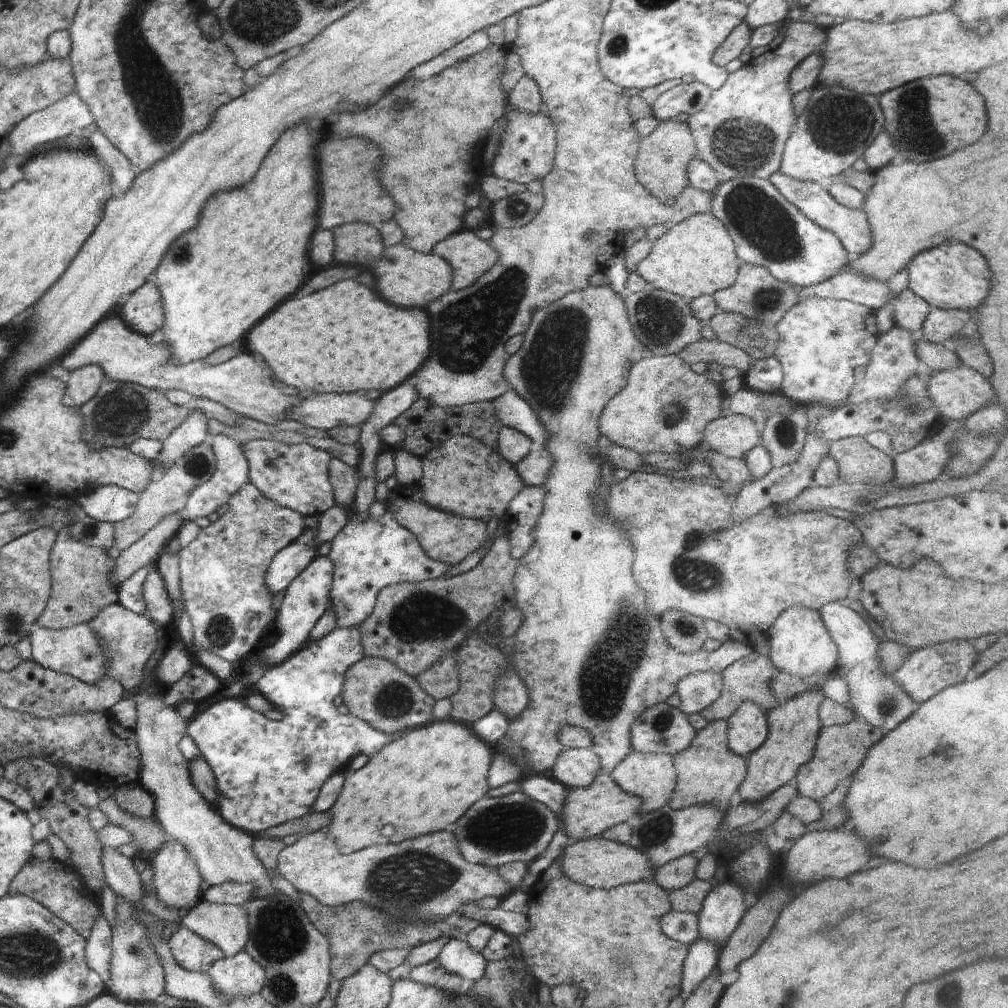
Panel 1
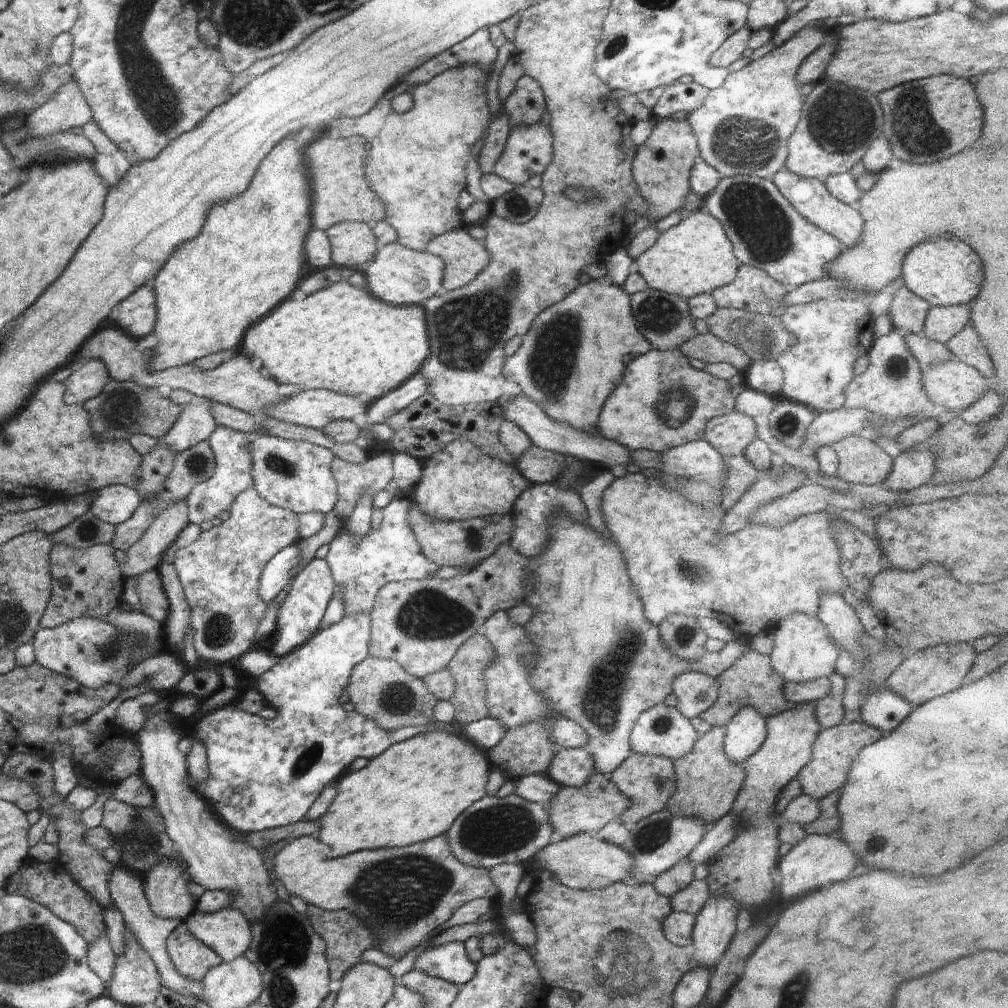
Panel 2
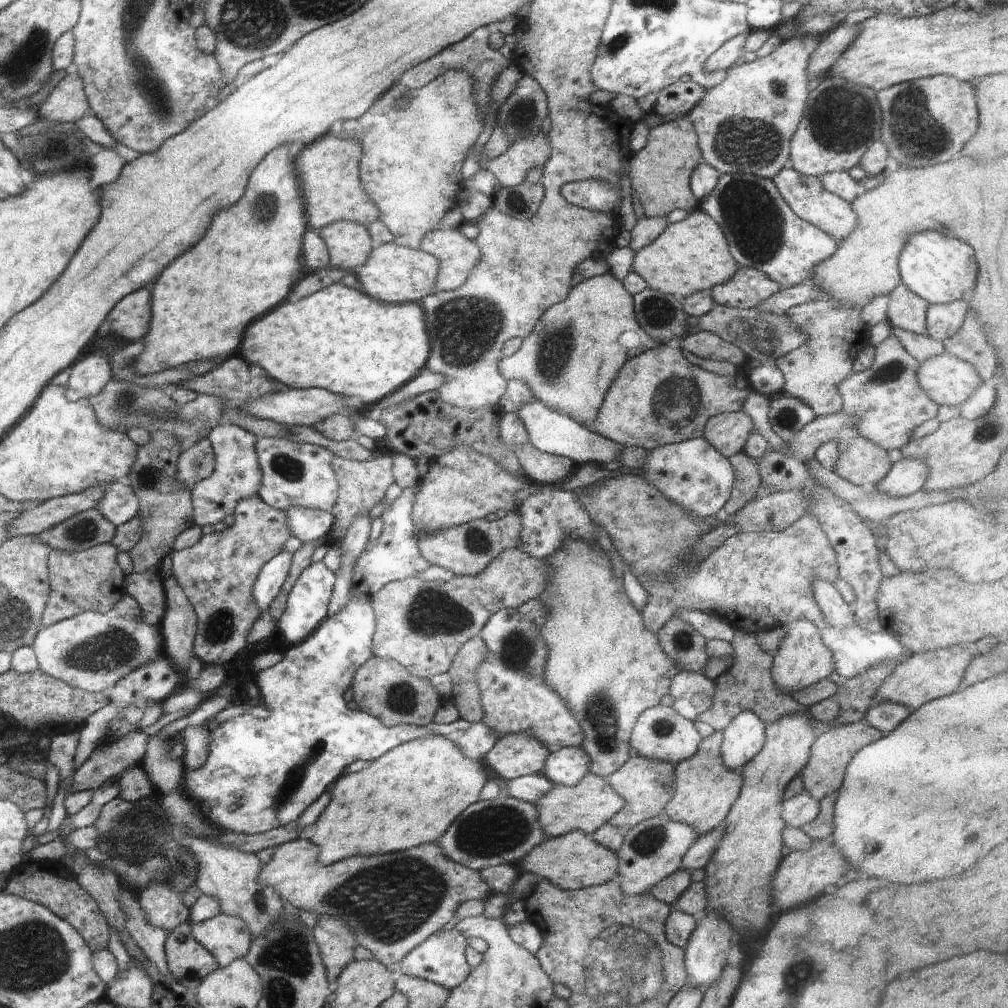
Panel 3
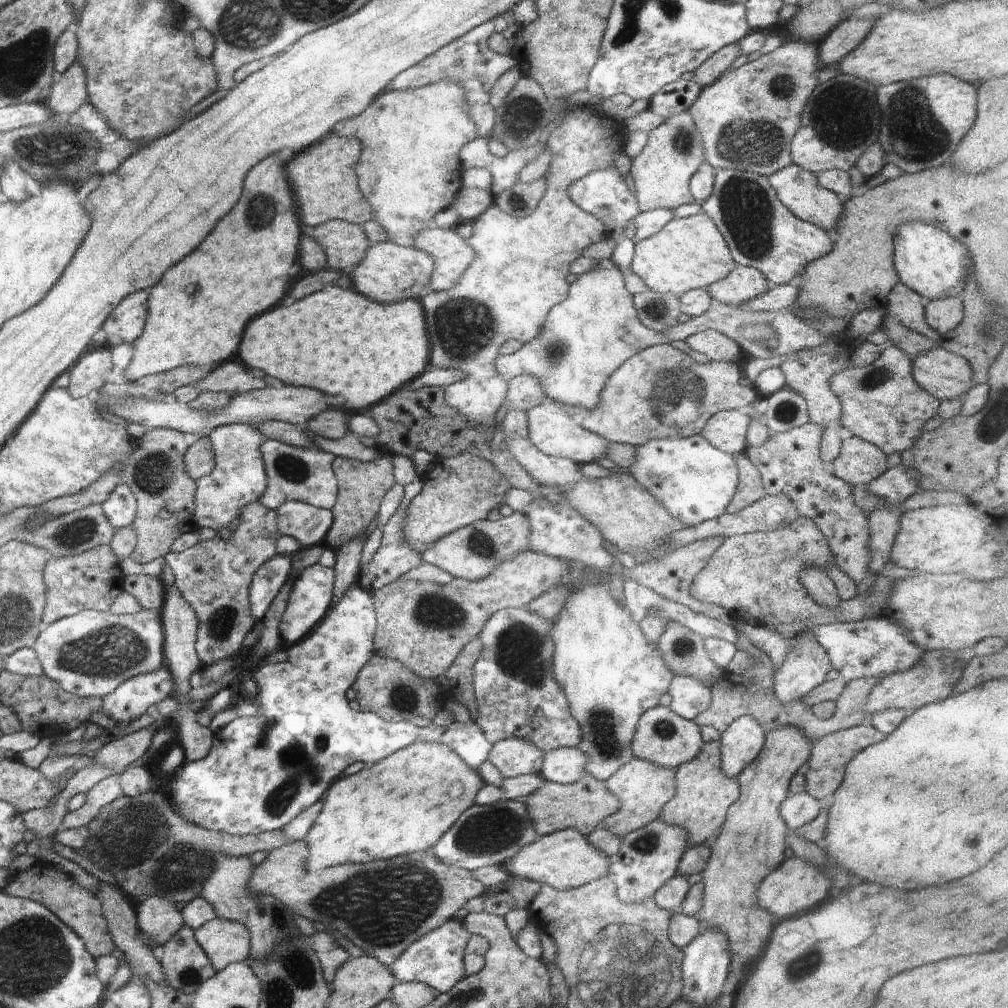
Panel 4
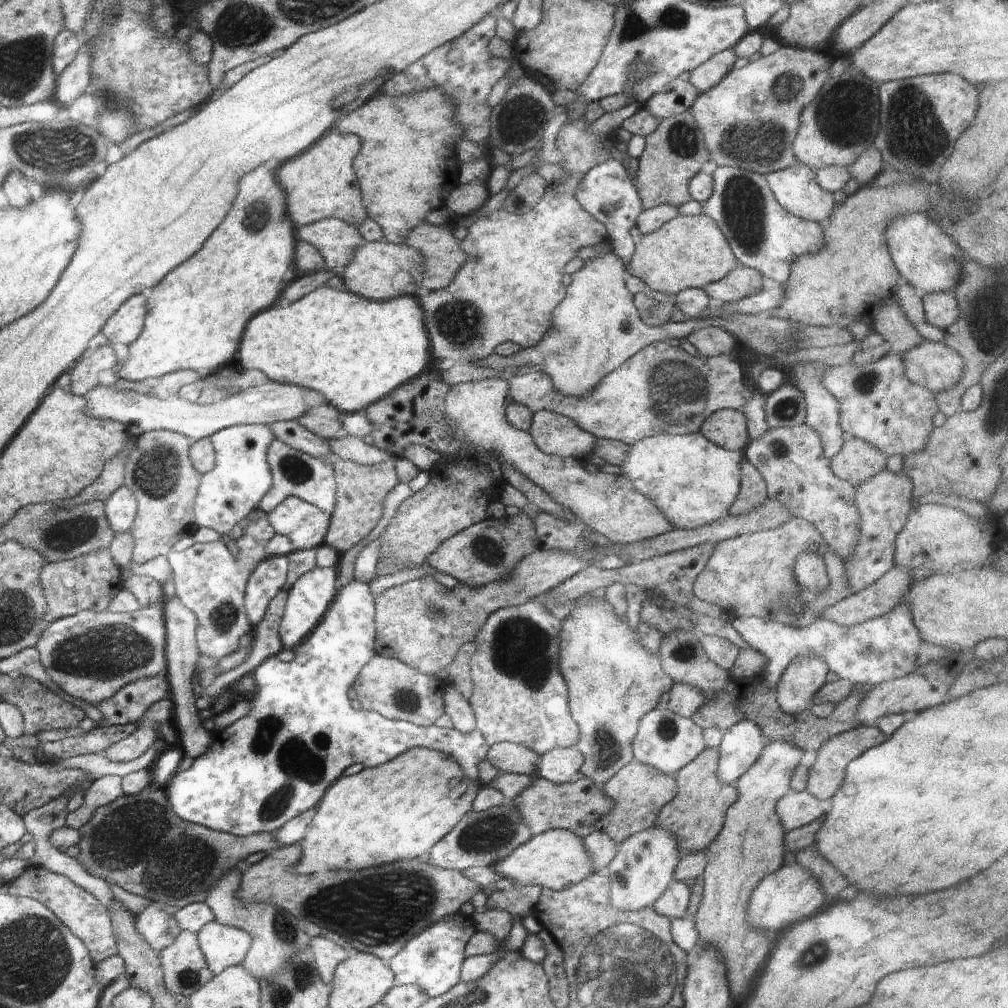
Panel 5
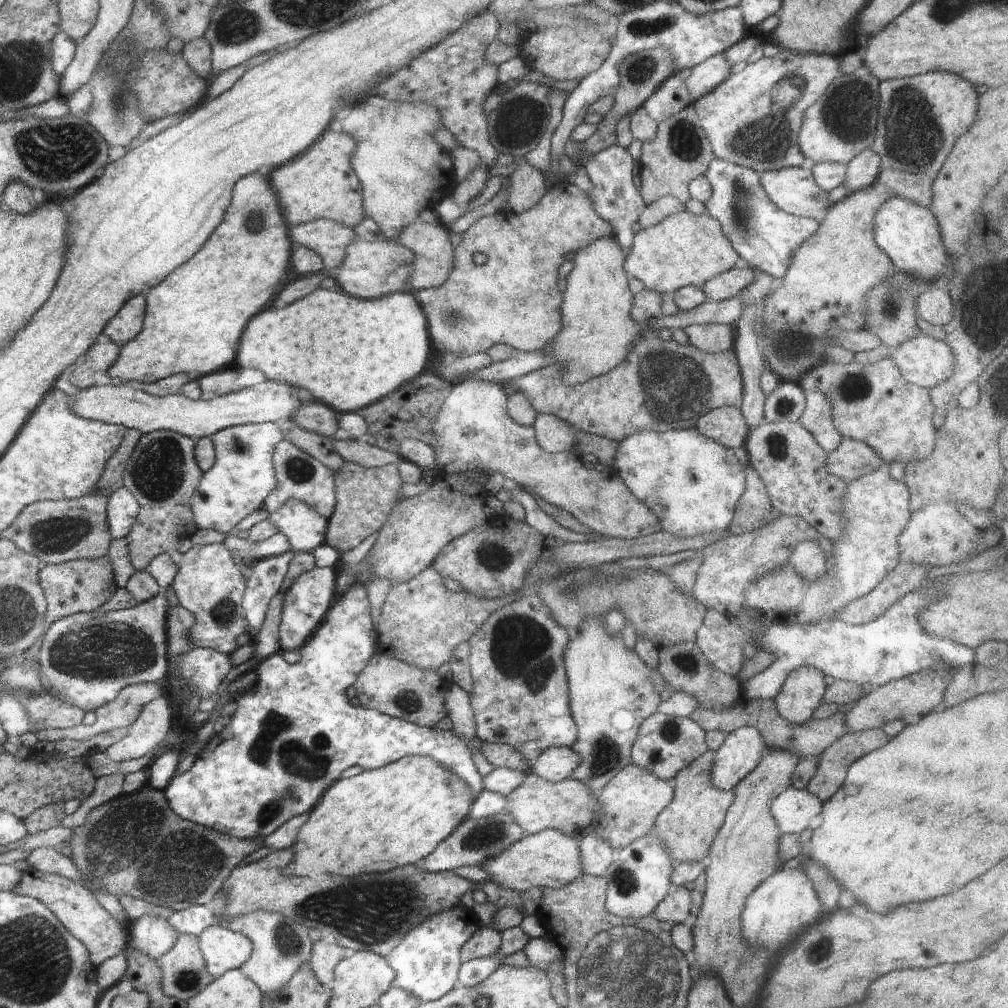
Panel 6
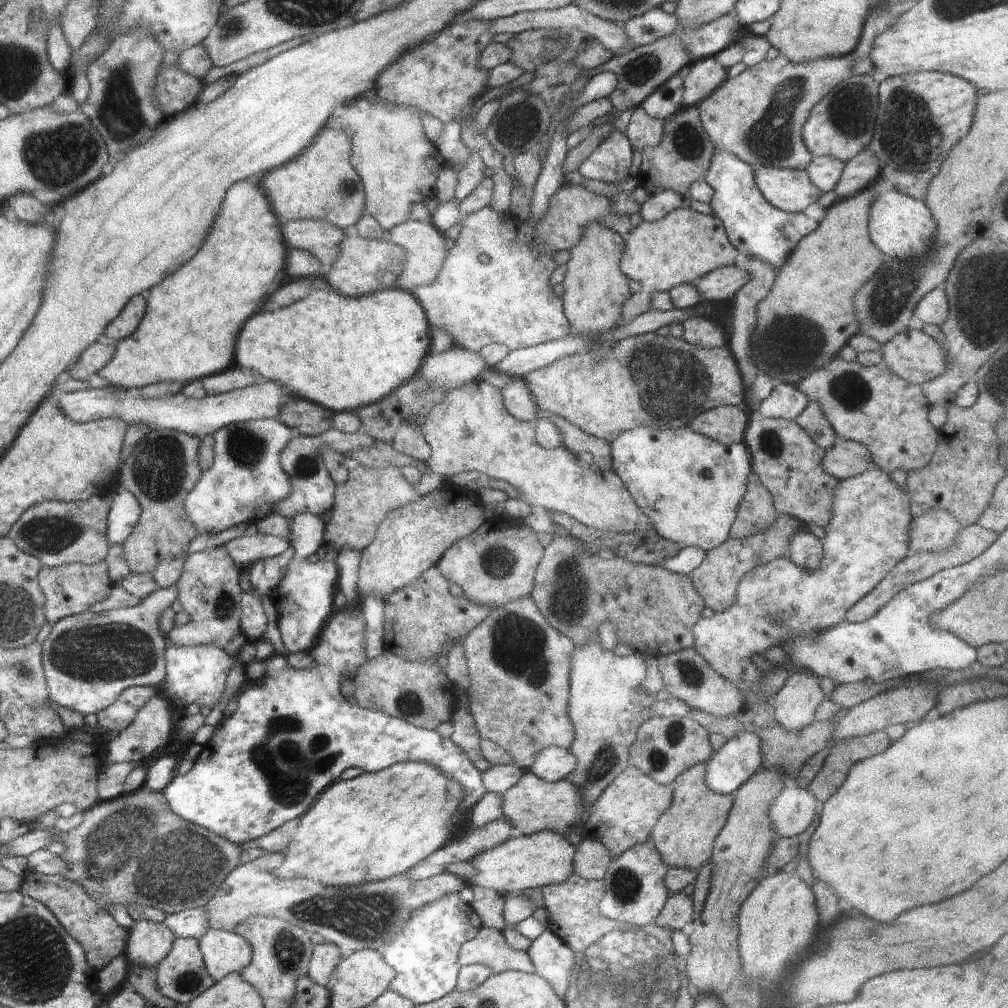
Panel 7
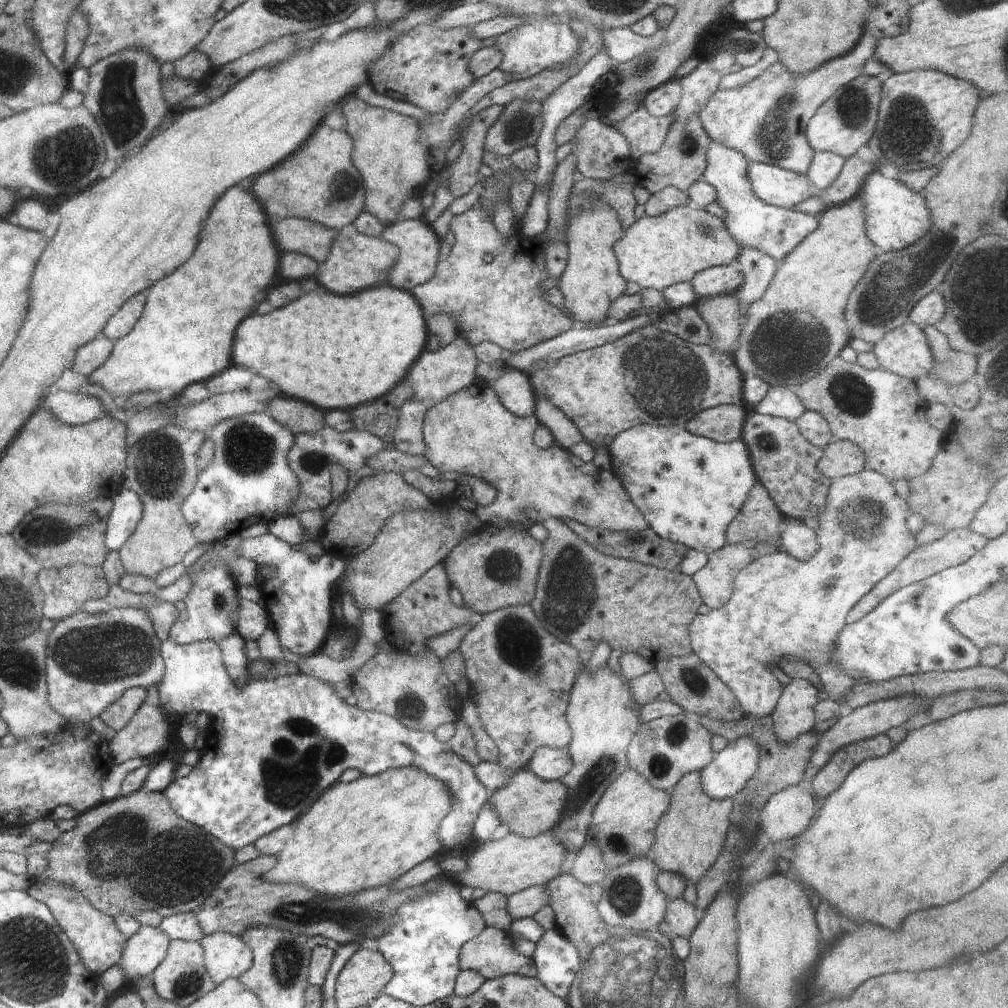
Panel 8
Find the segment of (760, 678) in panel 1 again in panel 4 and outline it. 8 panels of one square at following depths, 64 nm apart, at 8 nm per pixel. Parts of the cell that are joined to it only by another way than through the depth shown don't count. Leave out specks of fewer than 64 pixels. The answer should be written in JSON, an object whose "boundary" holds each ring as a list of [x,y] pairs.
{"boundary":[[[736,629],[736,650],[743,651],[747,656],[747,666],[744,673],[734,673],[726,671],[724,676],[711,687],[710,708],[704,710],[694,717],[694,722],[699,726],[712,726],[714,730],[723,733],[729,724],[738,720],[742,714],[752,716],[754,720],[761,724],[762,728],[768,732],[770,730],[780,730],[784,726],[792,726],[800,730],[813,744],[816,740],[828,736],[832,732],[859,725],[869,719],[868,697],[876,685],[883,679],[883,676],[868,676],[868,678],[858,678],[846,681],[846,686],[842,688],[842,694],[836,700],[836,712],[830,719],[818,719],[813,713],[811,706],[804,704],[801,700],[796,700],[792,704],[782,704],[773,689],[774,662],[770,656],[760,650],[741,629]]]}

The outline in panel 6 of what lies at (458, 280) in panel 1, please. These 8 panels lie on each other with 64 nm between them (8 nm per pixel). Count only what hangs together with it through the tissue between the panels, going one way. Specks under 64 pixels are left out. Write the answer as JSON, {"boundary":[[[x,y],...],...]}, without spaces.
{"boundary":[[[428,222],[410,224],[400,232],[399,243],[414,252],[415,269],[414,274],[410,276],[410,282],[416,290],[424,290],[430,286],[436,288],[436,286],[444,284],[450,268],[454,268],[455,249],[450,240],[450,232],[444,224],[428,224]]]}

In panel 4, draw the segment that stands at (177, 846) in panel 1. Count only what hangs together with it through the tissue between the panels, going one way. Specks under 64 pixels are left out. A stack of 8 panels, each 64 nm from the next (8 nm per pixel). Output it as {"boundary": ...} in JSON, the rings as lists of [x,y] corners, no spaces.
{"boundary":[[[156,893],[140,900],[136,913],[139,929],[156,944],[170,940],[184,925],[184,918],[177,904],[156,896]]]}

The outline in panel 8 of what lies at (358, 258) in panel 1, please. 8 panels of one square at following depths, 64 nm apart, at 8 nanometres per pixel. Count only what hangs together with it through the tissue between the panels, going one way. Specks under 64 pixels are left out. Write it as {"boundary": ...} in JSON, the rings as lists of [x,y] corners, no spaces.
{"boundary":[[[298,218],[274,220],[272,232],[278,242],[278,248],[282,248],[284,252],[308,256],[316,263],[322,263],[329,255],[334,236],[334,230],[316,221],[298,220]]]}

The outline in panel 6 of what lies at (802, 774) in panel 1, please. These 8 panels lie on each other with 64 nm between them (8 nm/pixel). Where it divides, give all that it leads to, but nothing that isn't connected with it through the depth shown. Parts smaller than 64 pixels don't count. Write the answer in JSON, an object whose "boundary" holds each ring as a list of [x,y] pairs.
{"boundary":[[[880,728],[850,731],[841,736],[821,756],[815,776],[806,786],[822,804],[844,784],[847,770],[855,760],[882,748],[888,738]]]}

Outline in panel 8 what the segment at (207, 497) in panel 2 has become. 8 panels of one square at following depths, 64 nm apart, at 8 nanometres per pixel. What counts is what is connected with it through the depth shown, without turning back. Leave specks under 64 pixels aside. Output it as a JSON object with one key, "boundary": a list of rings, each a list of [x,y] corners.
{"boundary":[[[266,412],[227,419],[209,433],[215,443],[212,463],[204,471],[199,472],[196,485],[185,498],[181,510],[197,543],[218,543],[252,525],[268,524],[274,519],[292,516],[300,488],[297,477],[288,465],[287,457],[294,445],[295,435]]]}

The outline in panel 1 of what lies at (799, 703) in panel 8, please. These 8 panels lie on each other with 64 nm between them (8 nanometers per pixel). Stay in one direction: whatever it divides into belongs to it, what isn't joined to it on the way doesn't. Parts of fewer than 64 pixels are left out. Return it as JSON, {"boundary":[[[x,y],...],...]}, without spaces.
{"boundary":[[[792,606],[781,614],[782,616],[778,616],[770,627],[766,637],[770,641],[768,655],[772,664],[780,672],[796,678],[804,678],[816,673],[828,676],[830,670],[836,668],[838,663],[838,647],[834,644],[819,610]]]}

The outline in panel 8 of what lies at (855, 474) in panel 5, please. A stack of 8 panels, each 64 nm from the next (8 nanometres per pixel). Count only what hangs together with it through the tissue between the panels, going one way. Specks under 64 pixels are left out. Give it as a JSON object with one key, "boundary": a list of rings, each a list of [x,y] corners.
{"boundary":[[[833,439],[823,448],[823,456],[818,460],[817,472],[825,478],[830,480],[837,477],[844,477],[847,475],[854,475],[860,473],[865,469],[865,457],[858,446],[852,442],[842,441],[840,439]]]}

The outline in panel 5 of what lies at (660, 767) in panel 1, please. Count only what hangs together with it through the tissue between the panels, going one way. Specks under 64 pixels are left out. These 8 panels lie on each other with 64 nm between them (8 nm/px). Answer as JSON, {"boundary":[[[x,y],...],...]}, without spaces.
{"boundary":[[[632,760],[604,784],[602,792],[610,800],[614,800],[614,808],[599,820],[595,830],[602,831],[616,842],[622,843],[632,834],[638,834],[657,822],[660,809],[676,796],[677,782],[673,775],[654,772],[652,767]]]}

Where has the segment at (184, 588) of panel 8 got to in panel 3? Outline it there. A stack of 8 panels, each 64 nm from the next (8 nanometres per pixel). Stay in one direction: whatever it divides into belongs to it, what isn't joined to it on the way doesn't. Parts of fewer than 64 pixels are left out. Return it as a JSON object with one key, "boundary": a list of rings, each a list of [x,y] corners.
{"boundary":[[[86,611],[42,628],[31,646],[39,669],[62,680],[70,688],[90,693],[106,691],[163,652],[158,642],[160,632],[156,632],[154,625],[146,624],[145,616],[143,614],[143,619],[138,620],[136,617]]]}

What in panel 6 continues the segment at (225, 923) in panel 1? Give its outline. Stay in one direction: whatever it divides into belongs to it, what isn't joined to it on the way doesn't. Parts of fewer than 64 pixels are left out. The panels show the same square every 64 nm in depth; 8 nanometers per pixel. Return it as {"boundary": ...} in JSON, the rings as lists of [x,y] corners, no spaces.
{"boundary":[[[217,923],[206,928],[197,940],[207,972],[214,979],[230,970],[240,969],[253,950],[252,942],[246,936]]]}

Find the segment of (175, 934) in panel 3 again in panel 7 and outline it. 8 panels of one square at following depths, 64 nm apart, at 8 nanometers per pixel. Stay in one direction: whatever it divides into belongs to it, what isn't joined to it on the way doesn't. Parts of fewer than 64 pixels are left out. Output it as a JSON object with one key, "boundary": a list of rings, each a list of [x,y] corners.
{"boundary":[[[175,938],[170,952],[164,960],[155,966],[154,970],[155,984],[158,991],[165,998],[170,998],[177,1004],[186,1007],[215,984],[215,981],[208,975],[204,967],[199,942],[193,939]]]}

